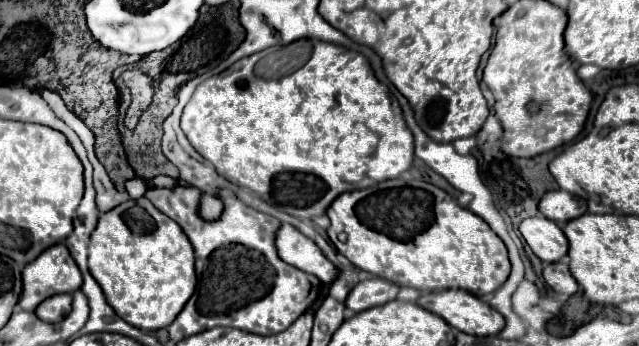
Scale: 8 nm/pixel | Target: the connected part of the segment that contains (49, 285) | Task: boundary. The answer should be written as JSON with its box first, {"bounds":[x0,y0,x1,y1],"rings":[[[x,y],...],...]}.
{"bounds":[19,244,83,312],"rings":[[[65,244],[47,248],[37,260],[23,270],[23,294],[19,306],[27,312],[35,310],[43,300],[55,294],[69,294],[79,290],[83,284],[79,266],[71,260]]]}

